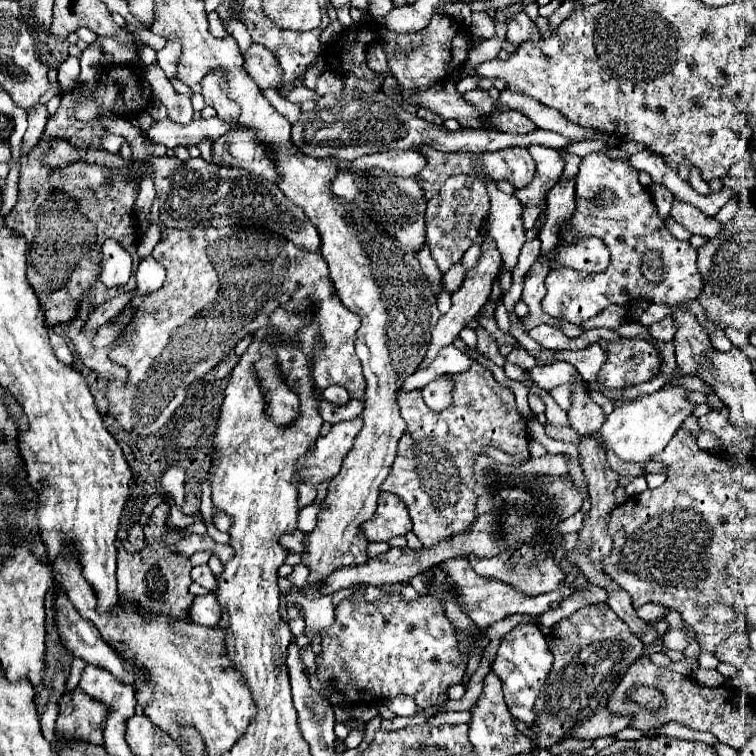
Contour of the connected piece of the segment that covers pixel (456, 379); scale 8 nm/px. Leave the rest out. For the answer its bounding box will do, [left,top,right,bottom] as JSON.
[380,363,530,545]

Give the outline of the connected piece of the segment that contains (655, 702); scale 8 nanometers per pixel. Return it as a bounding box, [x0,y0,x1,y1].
[630,687,664,709]

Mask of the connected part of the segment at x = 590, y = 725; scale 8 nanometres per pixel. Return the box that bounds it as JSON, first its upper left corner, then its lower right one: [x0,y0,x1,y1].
[572,709,632,739]

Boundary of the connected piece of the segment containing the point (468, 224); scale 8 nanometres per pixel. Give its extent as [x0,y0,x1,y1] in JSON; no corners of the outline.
[426,175,490,273]

